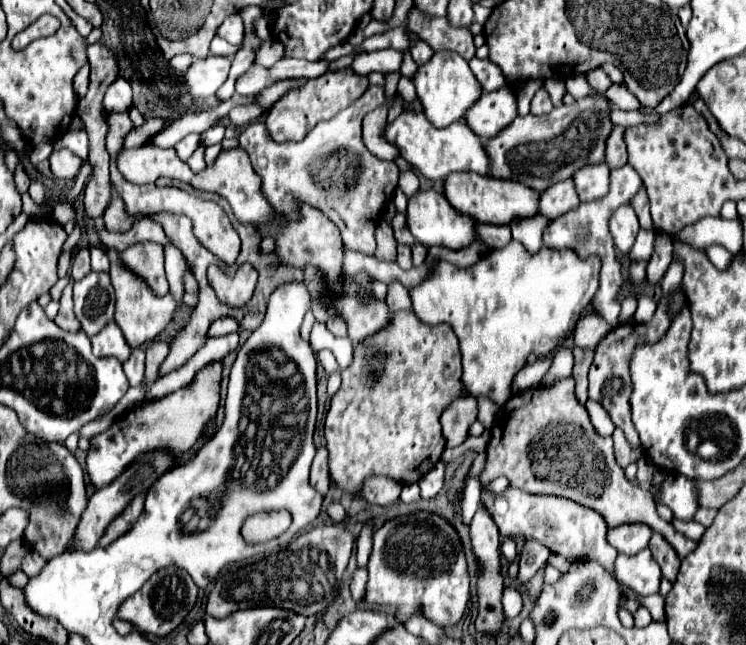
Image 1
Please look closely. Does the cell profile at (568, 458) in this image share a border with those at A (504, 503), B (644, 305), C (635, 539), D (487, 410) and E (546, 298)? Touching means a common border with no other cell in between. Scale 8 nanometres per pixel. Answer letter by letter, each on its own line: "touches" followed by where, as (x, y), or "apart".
A: touches (566, 498)
B: apart
C: touches (634, 522)
D: touches (494, 419)
E: touches (506, 401)

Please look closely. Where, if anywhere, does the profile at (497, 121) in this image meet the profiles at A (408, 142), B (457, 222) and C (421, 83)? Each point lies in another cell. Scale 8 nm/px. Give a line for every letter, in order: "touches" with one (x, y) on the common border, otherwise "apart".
A: touches (472, 130)
B: apart
C: touches (472, 105)

